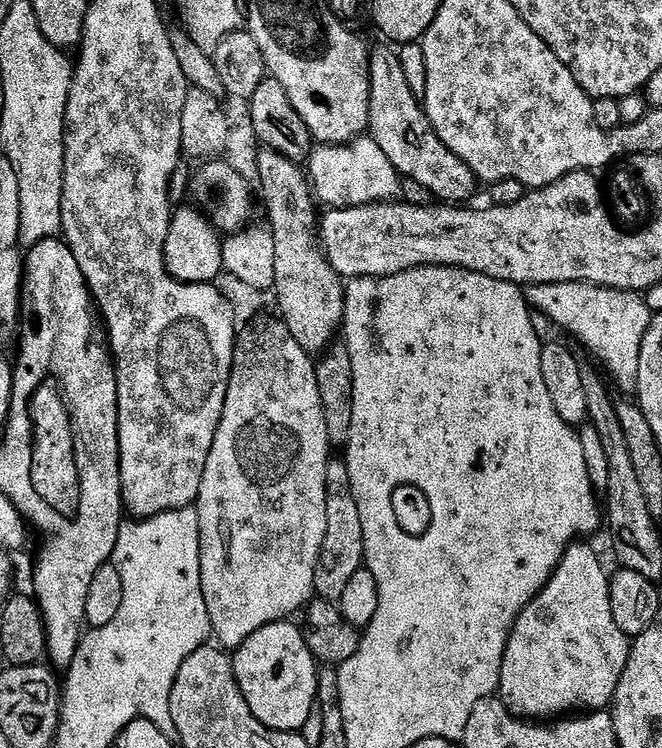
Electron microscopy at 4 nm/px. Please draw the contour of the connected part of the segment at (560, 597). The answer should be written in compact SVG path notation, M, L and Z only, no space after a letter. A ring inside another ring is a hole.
M573 543L567 551L564 552L563 559L552 574L552 579L548 581L547 586L541 595L537 596L518 619L516 625L512 627L512 635L508 637L508 649L504 652L504 667L500 678L499 695L503 703L515 715L521 718L531 718L536 722L551 721L551 716L555 718L564 718L569 714L579 713L581 710L604 710L615 701L616 691L620 685L620 679L624 677L624 671L628 668L628 657L630 655L630 638L618 626L618 622L612 613L612 585L610 583L609 573L604 573L604 568L600 565L600 560L596 557L596 552L592 548L587 548L587 543ZM548 604L556 611L556 624L548 624Z

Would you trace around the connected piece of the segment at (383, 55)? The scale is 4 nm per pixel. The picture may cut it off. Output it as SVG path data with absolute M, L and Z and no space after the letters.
M373 47L370 52L370 71L372 74L372 85L370 86L370 118L368 128L370 129L371 139L382 146L382 154L390 158L390 162L396 167L397 173L408 180L413 180L420 188L425 188L428 192L433 192L440 202L468 202L476 192L478 177L472 173L470 166L458 158L438 138L434 126L430 122L428 113L425 112L421 97L412 89L412 84L408 81L408 72L404 69L404 64L388 48Z

